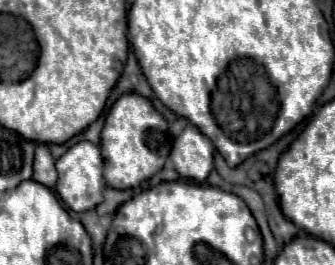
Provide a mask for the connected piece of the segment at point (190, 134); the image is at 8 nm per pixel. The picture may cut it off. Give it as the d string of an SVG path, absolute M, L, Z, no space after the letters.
M186 126L184 132L174 140L170 158L176 166L176 172L184 178L192 178L196 182L204 182L214 168L214 146L208 142L196 126Z

